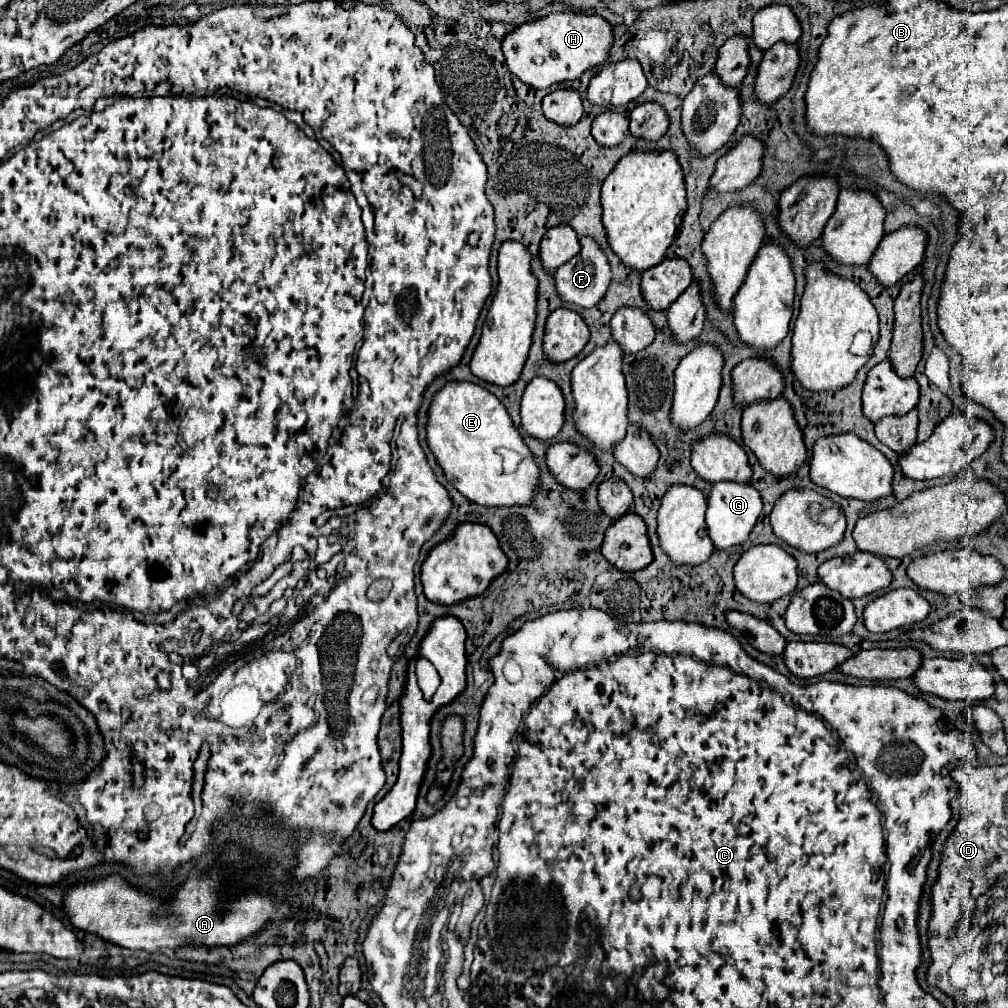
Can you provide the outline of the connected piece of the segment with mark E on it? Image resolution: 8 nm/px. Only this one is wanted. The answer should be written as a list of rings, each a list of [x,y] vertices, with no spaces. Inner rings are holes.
[[[449,382],[439,390],[429,408],[427,422],[427,442],[435,454],[439,466],[443,468],[449,482],[475,504],[481,506],[529,506],[539,490],[541,470],[535,464],[533,452],[523,442],[519,430],[515,430],[505,406],[485,388],[471,382]]]

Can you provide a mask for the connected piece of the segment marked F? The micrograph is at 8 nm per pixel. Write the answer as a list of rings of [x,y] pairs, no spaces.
[[[583,236],[579,242],[581,242],[581,252],[557,268],[555,282],[557,282],[557,290],[563,300],[573,302],[583,308],[593,308],[605,296],[609,288],[611,266],[609,266],[605,252],[599,248],[599,244],[593,238]]]

